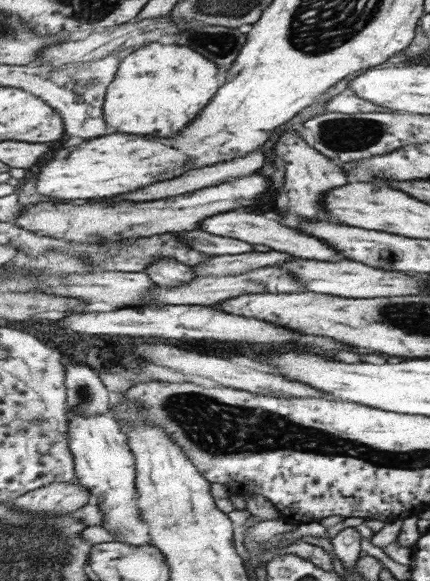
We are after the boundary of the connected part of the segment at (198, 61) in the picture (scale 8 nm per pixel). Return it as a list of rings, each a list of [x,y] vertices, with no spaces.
[[[161,41],[128,52],[109,86],[104,118],[118,133],[169,139],[178,137],[209,106],[222,87],[217,63],[191,47]]]

